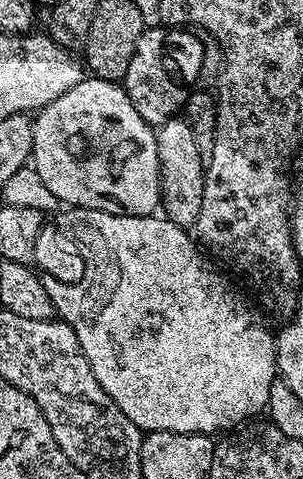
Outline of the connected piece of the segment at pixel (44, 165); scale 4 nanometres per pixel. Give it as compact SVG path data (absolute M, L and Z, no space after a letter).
M96 77L83 78L79 81L79 85L75 85L75 89L67 89L67 93L63 93L63 97L55 97L55 101L51 101L51 105L42 107L40 111L36 112L33 119L31 166L39 173L43 183L58 198L61 205L99 209L116 215L151 215L161 207L161 166L159 165L157 133L150 123L143 121L139 109L135 109L135 105L131 105L131 97L120 82L112 83Z

